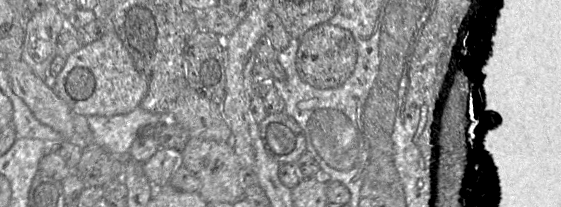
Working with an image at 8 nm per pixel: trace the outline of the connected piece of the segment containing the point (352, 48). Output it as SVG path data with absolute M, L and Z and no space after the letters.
M329 22L307 31L299 39L296 68L300 78L318 89L341 86L353 73L357 61L357 45L352 33Z

